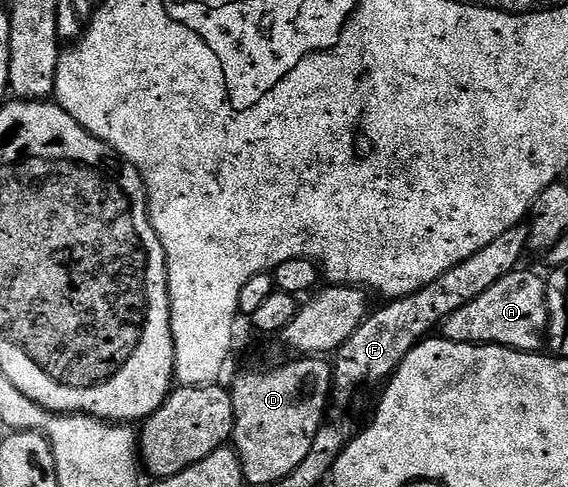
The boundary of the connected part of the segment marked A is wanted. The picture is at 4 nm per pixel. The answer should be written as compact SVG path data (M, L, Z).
M515 271L509 273L500 283L488 287L480 299L472 299L460 311L452 314L440 326L441 336L456 343L475 345L503 345L509 349L519 349L522 353L537 353L543 348L546 336L548 303L546 302L546 282L534 273Z

